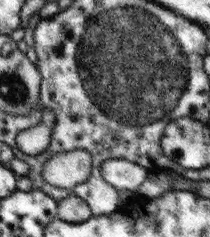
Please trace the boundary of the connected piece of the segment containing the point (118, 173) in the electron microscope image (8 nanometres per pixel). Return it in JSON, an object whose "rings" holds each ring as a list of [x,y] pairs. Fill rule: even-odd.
{"rings":[[[112,159],[105,161],[101,165],[101,176],[103,176],[103,180],[118,191],[131,191],[132,193],[137,191],[139,185],[148,178],[149,172],[150,170],[145,169],[143,166],[124,159]]]}

